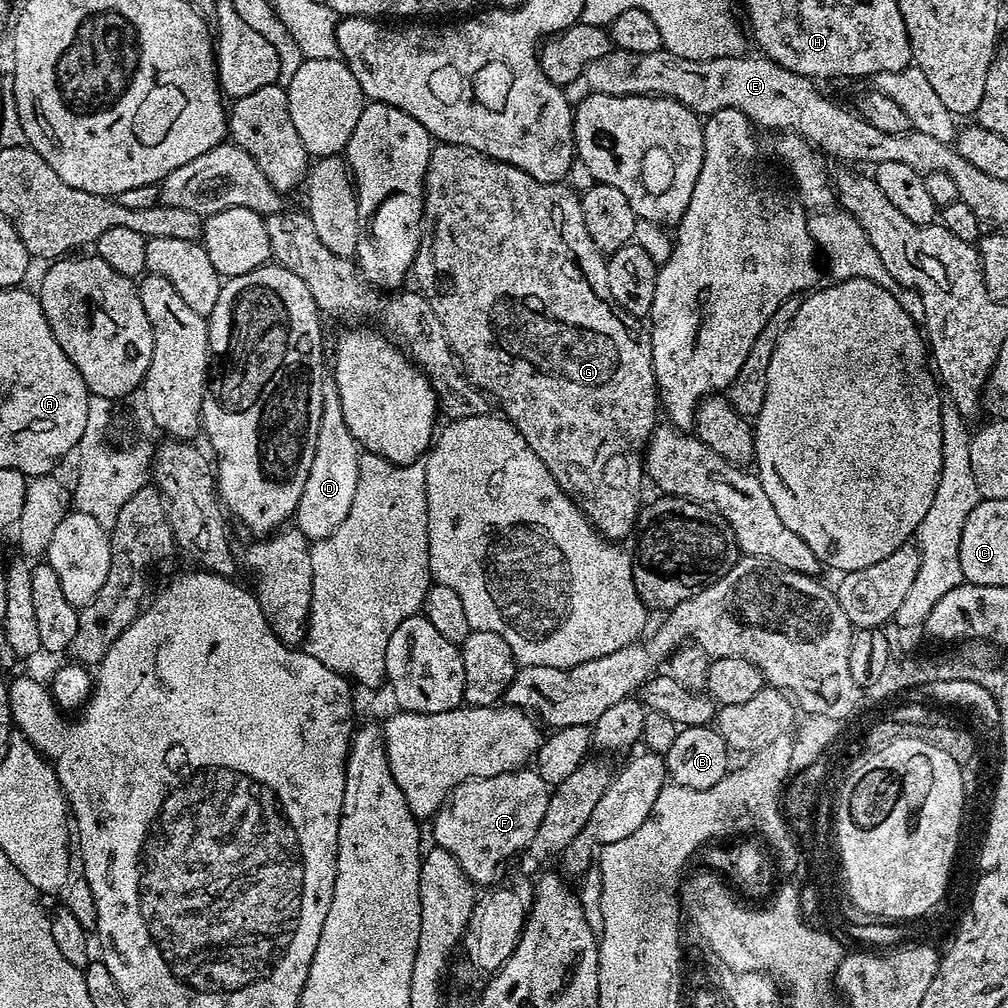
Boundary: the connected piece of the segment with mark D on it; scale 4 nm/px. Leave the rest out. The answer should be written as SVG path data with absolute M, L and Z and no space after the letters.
M332 378L322 386L322 418L318 418L318 438L314 442L314 459L310 462L310 474L306 474L306 486L302 486L302 498L294 513L295 527L310 542L324 540L350 514L350 502L354 502L354 490L358 490L358 462L362 449L346 426L338 386Z

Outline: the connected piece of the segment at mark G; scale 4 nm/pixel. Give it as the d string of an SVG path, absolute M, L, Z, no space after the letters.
M437 143L429 158L429 166L424 180L424 215L420 228L420 245L412 262L411 275L416 275L415 287L428 300L428 305L434 310L438 322L442 322L442 330L446 342L450 346L452 355L456 357L464 375L470 383L475 384L481 392L487 394L493 401L500 403L499 411L504 419L514 425L518 434L542 458L546 470L558 482L558 486L565 494L579 506L584 517L592 523L592 527L609 542L624 542L633 535L636 528L636 517L640 515L642 499L640 500L640 483L646 480L646 464L642 459L642 449L647 445L654 429L657 427L658 393L654 378L654 362L652 361L652 338L647 327L644 328L639 319L626 310L618 312L618 320L622 324L622 336L568 336L568 322L554 320L560 318L562 300L558 296L558 306L554 306L552 288L556 284L560 292L562 274L568 274L570 262L578 262L576 256L570 254L566 244L568 238L586 238L586 228L582 228L584 215L580 205L580 196L567 188L567 183L551 184L538 182L538 178L530 178L526 170L518 170L518 166L510 166L501 160L489 156L481 156L457 144Z

